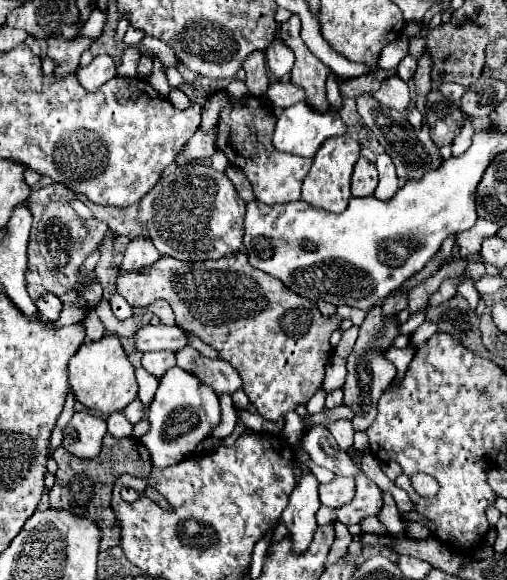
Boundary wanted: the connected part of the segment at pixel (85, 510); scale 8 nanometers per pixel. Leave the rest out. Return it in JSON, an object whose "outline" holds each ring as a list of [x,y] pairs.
{"outline":[[[106,434],[102,452],[98,454],[98,458],[90,458],[90,460],[74,458],[74,454],[70,454],[64,446],[56,448],[52,452],[52,458],[58,462],[58,472],[56,472],[56,484],[50,490],[50,506],[58,508],[58,510],[72,510],[74,514],[96,520],[102,526],[100,550],[118,546],[120,544],[120,524],[110,506],[112,486],[114,486],[116,478],[122,474],[146,476],[150,472],[152,462],[150,462],[150,454],[144,448],[144,444],[140,444],[138,440],[132,440],[132,438],[116,440],[110,434]]]}

